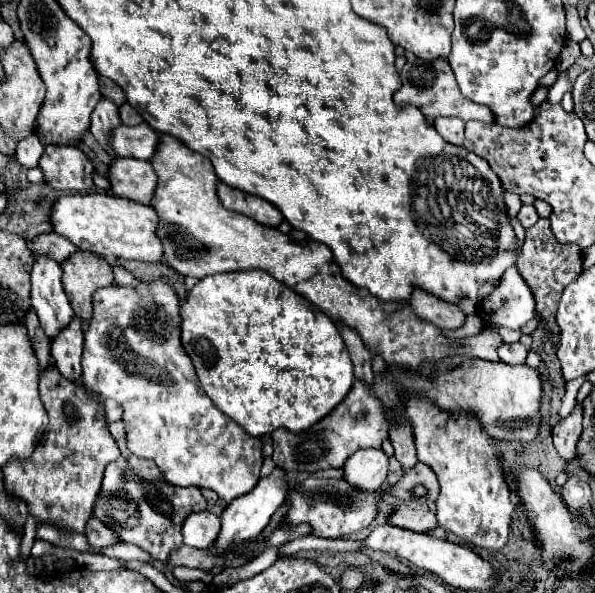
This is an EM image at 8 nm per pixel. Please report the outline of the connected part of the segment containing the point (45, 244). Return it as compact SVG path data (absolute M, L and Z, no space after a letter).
M51 232L51 234L41 234L35 238L35 242L31 244L31 250L37 254L45 254L51 256L53 260L57 260L59 264L63 264L67 260L67 256L71 256L73 252L77 252L75 244L71 244L71 240Z

